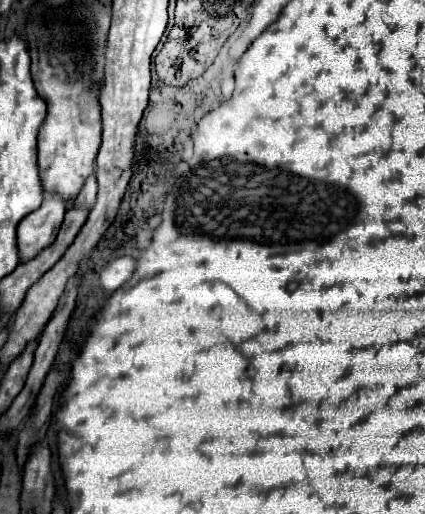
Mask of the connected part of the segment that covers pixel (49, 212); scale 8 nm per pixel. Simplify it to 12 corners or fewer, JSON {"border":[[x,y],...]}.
{"border":[[58,193],[18,225],[20,261],[54,243],[66,213]]}

